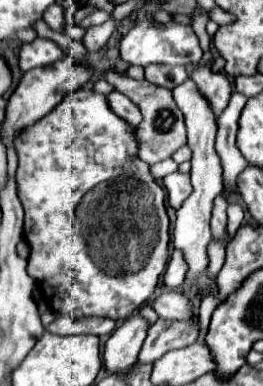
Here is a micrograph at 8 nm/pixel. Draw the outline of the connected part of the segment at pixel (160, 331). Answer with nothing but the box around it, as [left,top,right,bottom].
[137,319,199,365]

